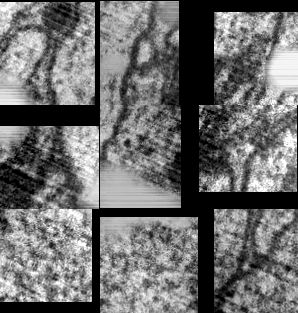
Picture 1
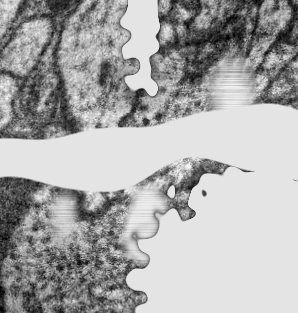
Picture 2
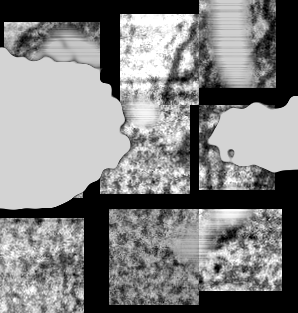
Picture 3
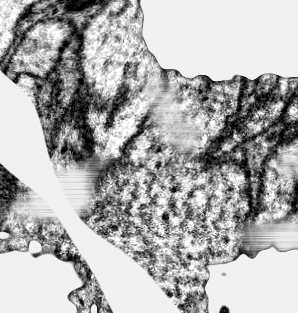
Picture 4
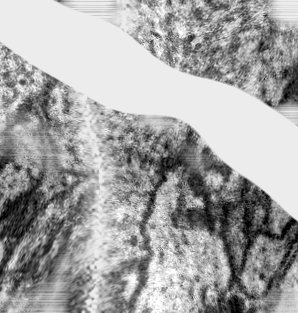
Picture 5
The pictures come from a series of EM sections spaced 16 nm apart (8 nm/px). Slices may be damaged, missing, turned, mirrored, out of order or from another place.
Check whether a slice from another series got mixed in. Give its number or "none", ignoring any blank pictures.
none

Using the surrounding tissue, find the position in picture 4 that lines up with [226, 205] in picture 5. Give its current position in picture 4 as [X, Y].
[72, 110]

